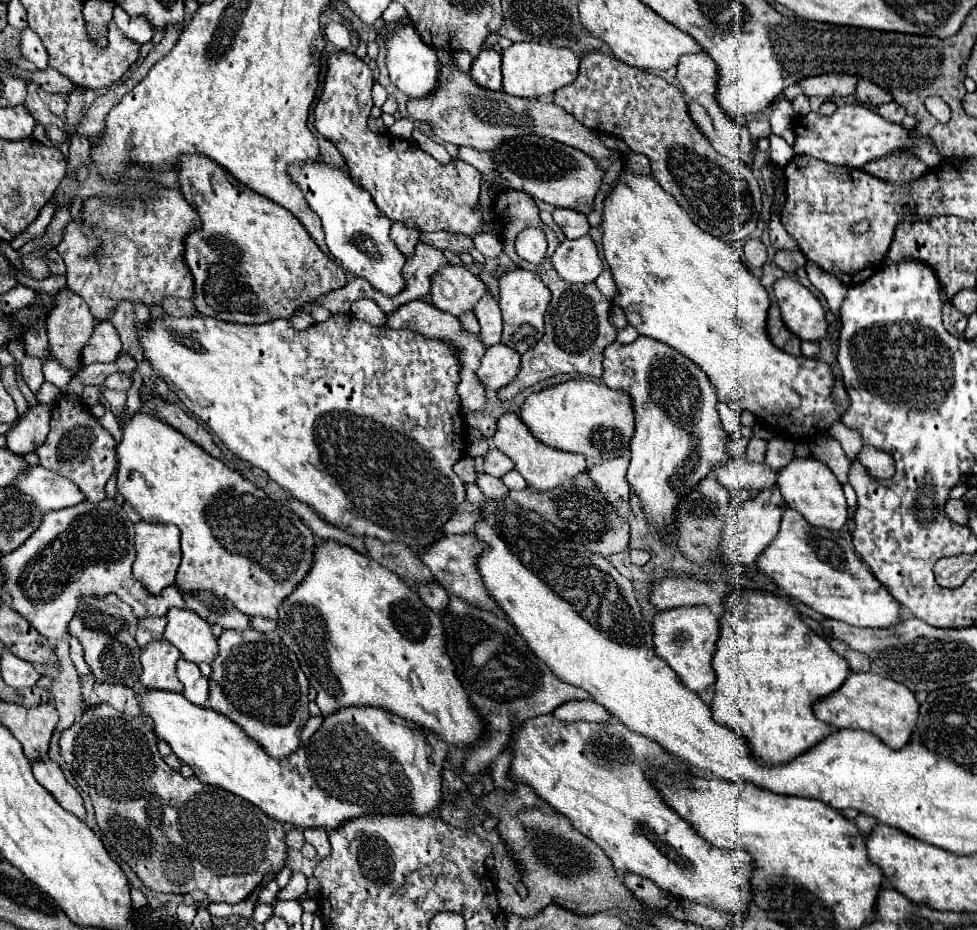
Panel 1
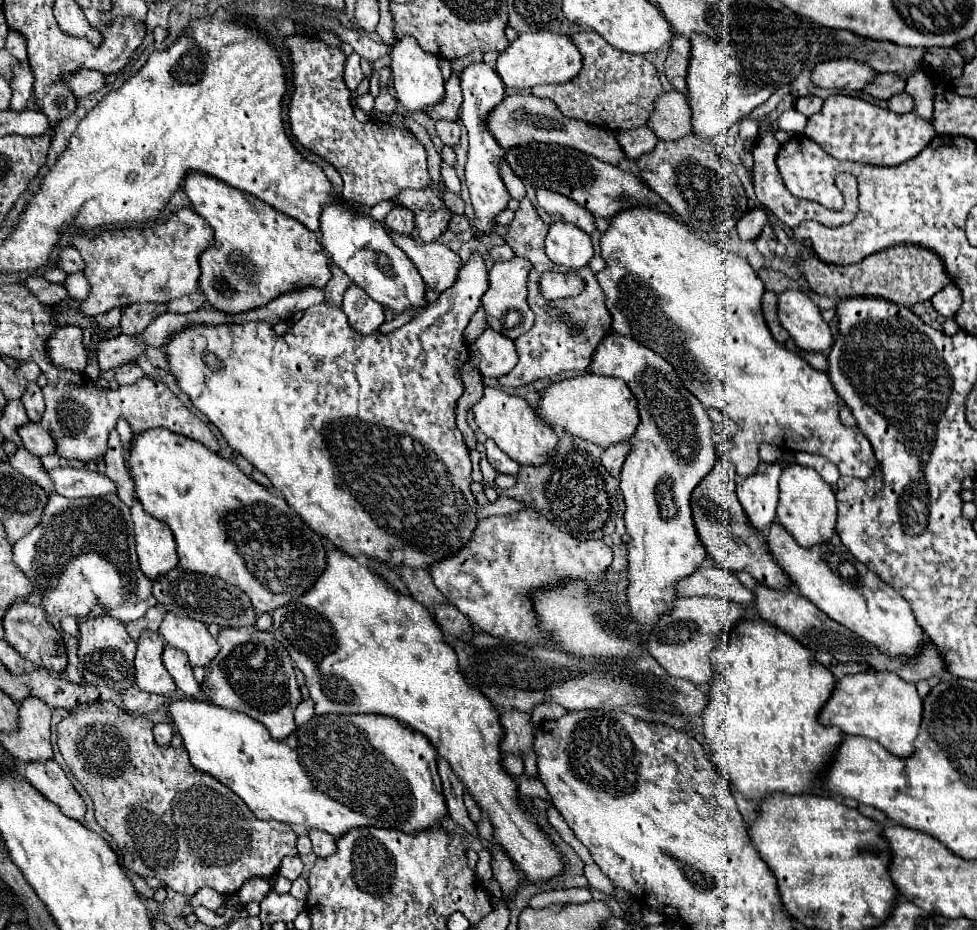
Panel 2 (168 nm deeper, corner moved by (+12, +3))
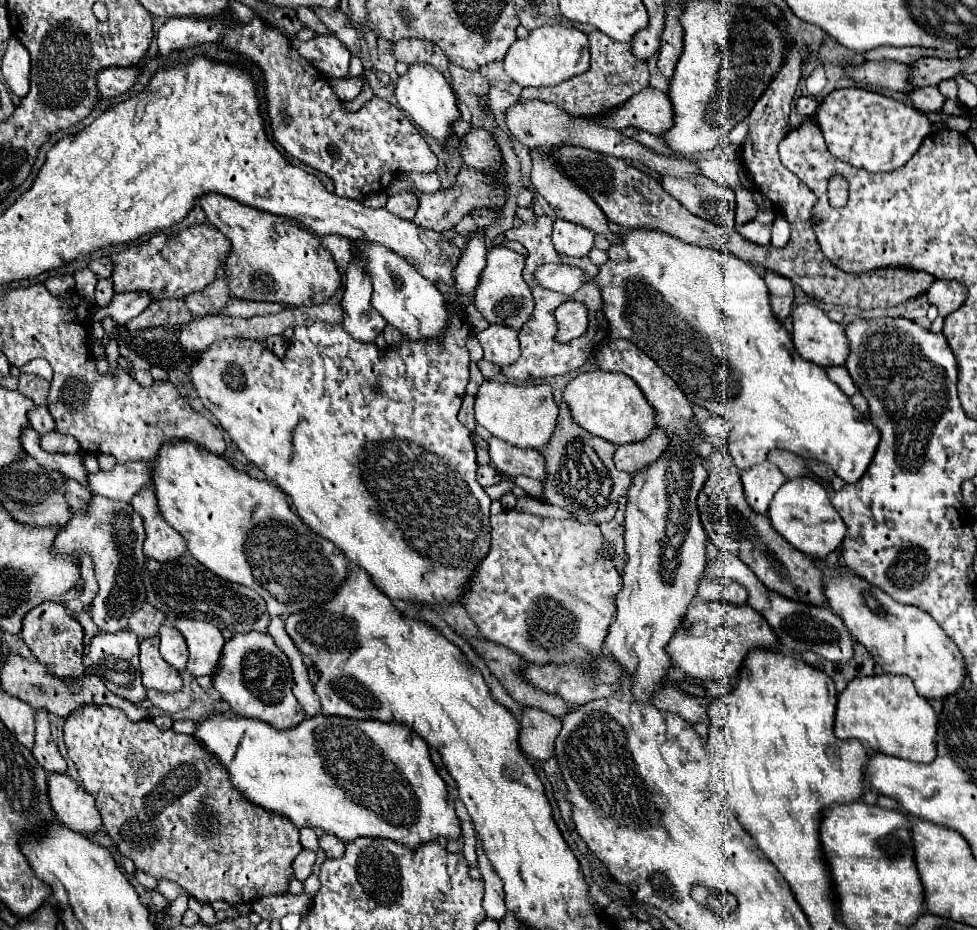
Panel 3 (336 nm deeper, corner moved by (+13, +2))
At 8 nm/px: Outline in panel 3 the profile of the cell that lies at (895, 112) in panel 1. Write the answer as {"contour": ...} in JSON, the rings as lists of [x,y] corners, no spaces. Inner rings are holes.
{"contour":[[[936,86],[932,88],[918,88],[910,94],[906,94],[906,98],[912,102],[914,108],[926,112],[926,110],[940,110],[944,104],[944,96],[938,92]]]}

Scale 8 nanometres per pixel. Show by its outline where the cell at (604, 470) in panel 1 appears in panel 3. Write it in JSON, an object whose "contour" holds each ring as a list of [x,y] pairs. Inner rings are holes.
{"contour":[[[652,430],[648,438],[632,444],[622,444],[614,452],[614,464],[618,470],[634,474],[644,466],[652,464],[666,446],[666,434],[662,430]]]}

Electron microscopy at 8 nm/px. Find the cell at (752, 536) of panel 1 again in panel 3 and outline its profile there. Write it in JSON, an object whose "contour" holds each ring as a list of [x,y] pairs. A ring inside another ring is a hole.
{"contour":[[[762,462],[760,466],[752,466],[750,470],[744,470],[740,478],[748,504],[760,514],[766,514],[774,494],[786,482],[784,474],[770,462]]]}

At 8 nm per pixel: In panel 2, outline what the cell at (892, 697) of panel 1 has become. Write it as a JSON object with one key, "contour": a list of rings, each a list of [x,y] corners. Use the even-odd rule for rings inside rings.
{"contour":[[[865,671],[837,681],[835,691],[823,707],[819,719],[825,727],[839,727],[847,735],[861,735],[881,743],[897,757],[909,757],[915,749],[915,739],[921,727],[923,701],[913,683],[891,671]]]}

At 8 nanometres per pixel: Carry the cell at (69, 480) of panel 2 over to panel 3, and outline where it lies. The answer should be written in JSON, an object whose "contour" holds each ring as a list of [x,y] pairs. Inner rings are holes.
{"contour":[[[126,462],[116,464],[110,472],[88,474],[86,488],[92,496],[106,496],[110,500],[128,502],[136,490],[150,484],[150,466],[148,462]]]}

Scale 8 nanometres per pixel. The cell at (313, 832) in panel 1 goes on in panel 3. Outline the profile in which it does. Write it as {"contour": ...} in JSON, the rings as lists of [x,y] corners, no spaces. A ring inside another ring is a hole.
{"contour":[[[322,834],[318,838],[318,842],[320,842],[320,848],[324,852],[328,852],[328,858],[340,858],[344,854],[344,842],[340,838],[336,838],[336,836]]]}

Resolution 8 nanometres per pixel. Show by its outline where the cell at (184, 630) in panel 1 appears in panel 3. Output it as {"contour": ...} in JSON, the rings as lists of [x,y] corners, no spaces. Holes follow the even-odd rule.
{"contour":[[[186,618],[176,620],[174,628],[180,630],[180,634],[188,644],[190,650],[188,670],[192,672],[192,676],[212,674],[218,666],[220,652],[224,646],[224,638],[220,630],[212,622],[186,620]]]}

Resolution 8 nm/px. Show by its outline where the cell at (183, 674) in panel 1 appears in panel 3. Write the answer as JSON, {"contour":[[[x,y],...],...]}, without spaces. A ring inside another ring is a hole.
{"contour":[[[164,624],[160,628],[160,654],[174,670],[186,670],[188,648],[184,636],[176,628],[172,628],[172,624]]]}

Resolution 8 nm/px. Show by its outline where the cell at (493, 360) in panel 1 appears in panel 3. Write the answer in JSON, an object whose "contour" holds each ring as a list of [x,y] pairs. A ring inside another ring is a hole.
{"contour":[[[488,326],[486,330],[478,332],[476,338],[484,350],[484,360],[500,368],[510,366],[520,358],[516,330],[508,330],[506,326]]]}

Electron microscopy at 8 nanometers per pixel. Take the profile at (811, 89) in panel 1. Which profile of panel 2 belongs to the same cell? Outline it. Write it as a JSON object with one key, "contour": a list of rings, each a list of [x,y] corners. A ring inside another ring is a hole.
{"contour":[[[841,59],[841,61],[827,61],[817,65],[813,71],[813,81],[817,87],[833,89],[833,91],[861,91],[865,85],[877,77],[875,69],[869,65],[857,65],[857,61]]]}

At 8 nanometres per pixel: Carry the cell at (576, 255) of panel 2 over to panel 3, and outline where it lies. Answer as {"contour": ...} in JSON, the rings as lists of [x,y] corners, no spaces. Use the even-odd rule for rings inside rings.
{"contour":[[[554,220],[552,244],[564,256],[584,258],[592,250],[594,234],[592,230],[584,230],[584,226],[576,226],[568,220]]]}

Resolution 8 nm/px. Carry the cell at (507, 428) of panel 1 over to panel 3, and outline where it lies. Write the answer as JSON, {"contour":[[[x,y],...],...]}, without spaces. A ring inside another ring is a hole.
{"contour":[[[484,380],[476,394],[476,422],[492,436],[522,450],[544,450],[554,434],[556,416],[558,406],[552,400],[552,388],[548,384],[516,386]]]}

